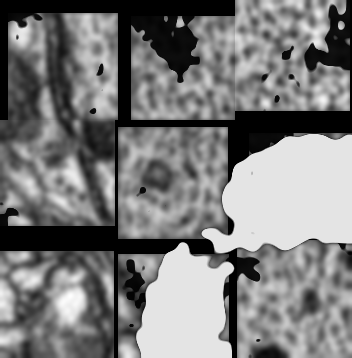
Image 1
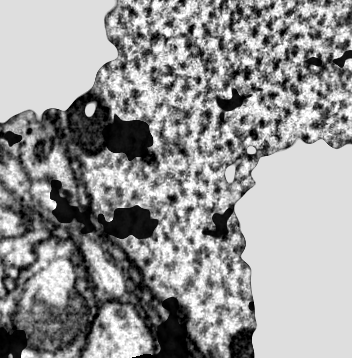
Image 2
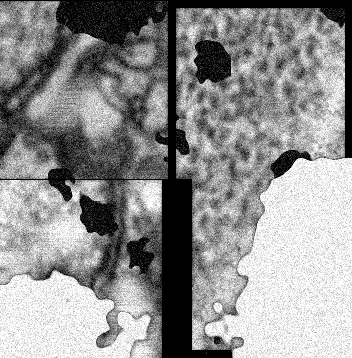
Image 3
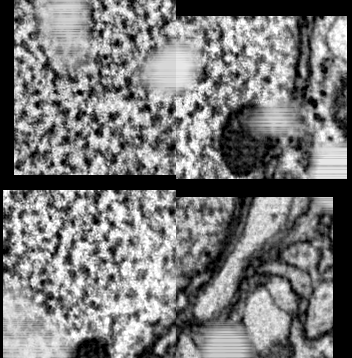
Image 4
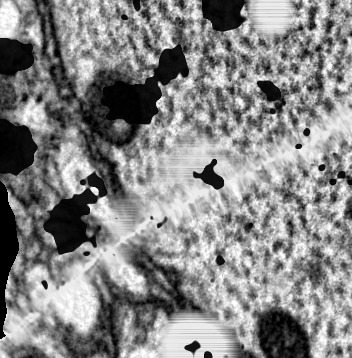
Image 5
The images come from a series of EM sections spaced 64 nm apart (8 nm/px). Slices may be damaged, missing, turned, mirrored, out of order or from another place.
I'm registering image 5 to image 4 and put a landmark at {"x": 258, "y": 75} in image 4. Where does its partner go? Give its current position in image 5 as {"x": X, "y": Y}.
{"x": 97, "y": 50}

